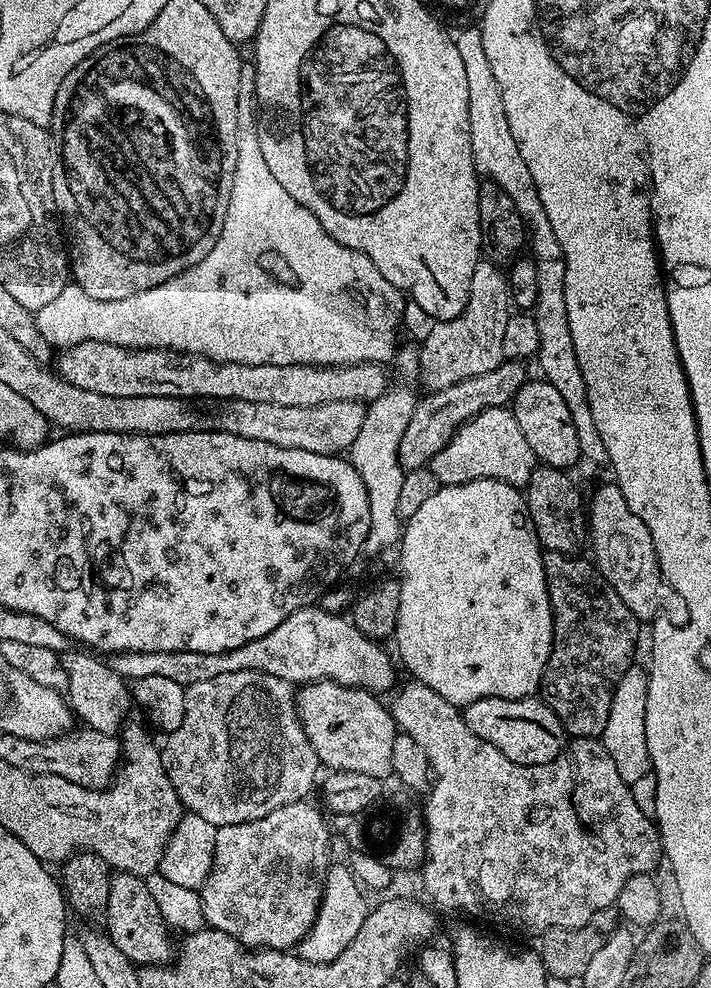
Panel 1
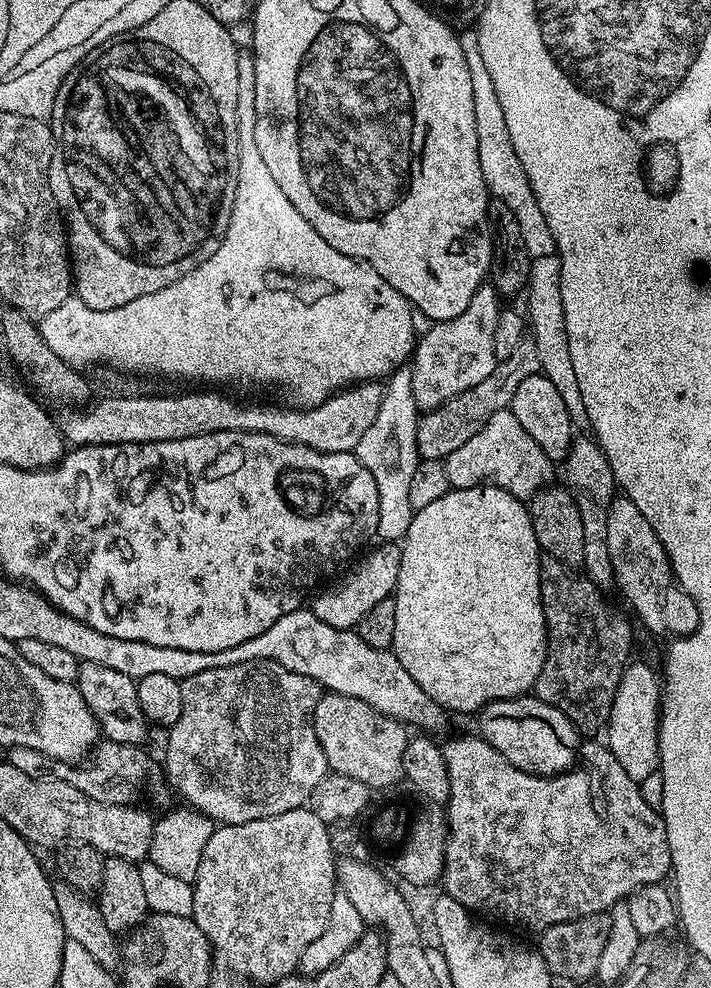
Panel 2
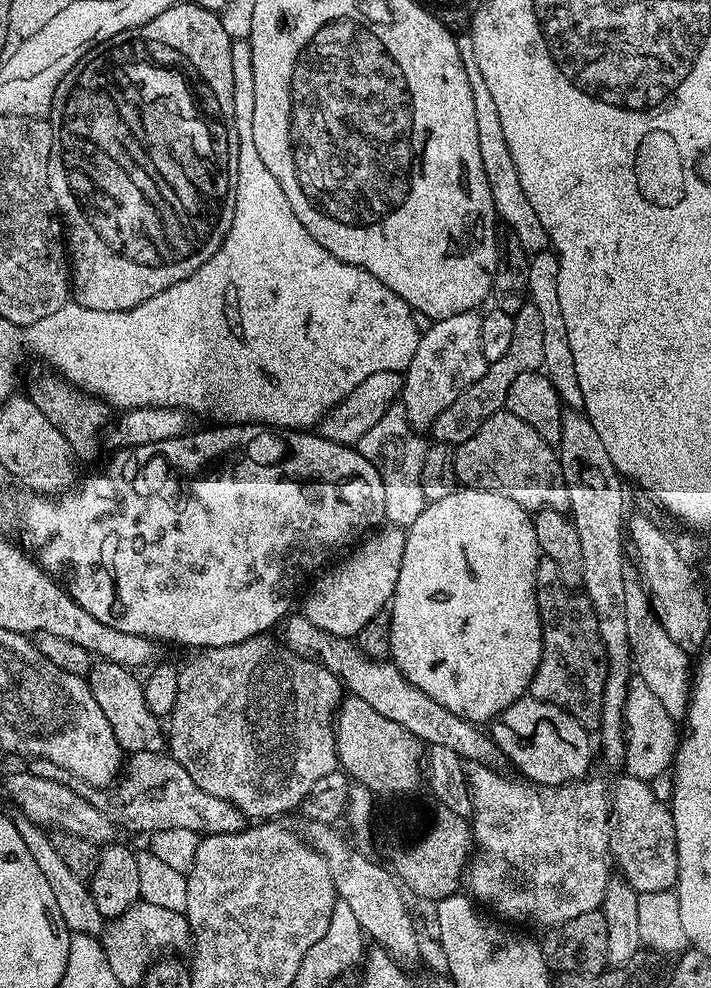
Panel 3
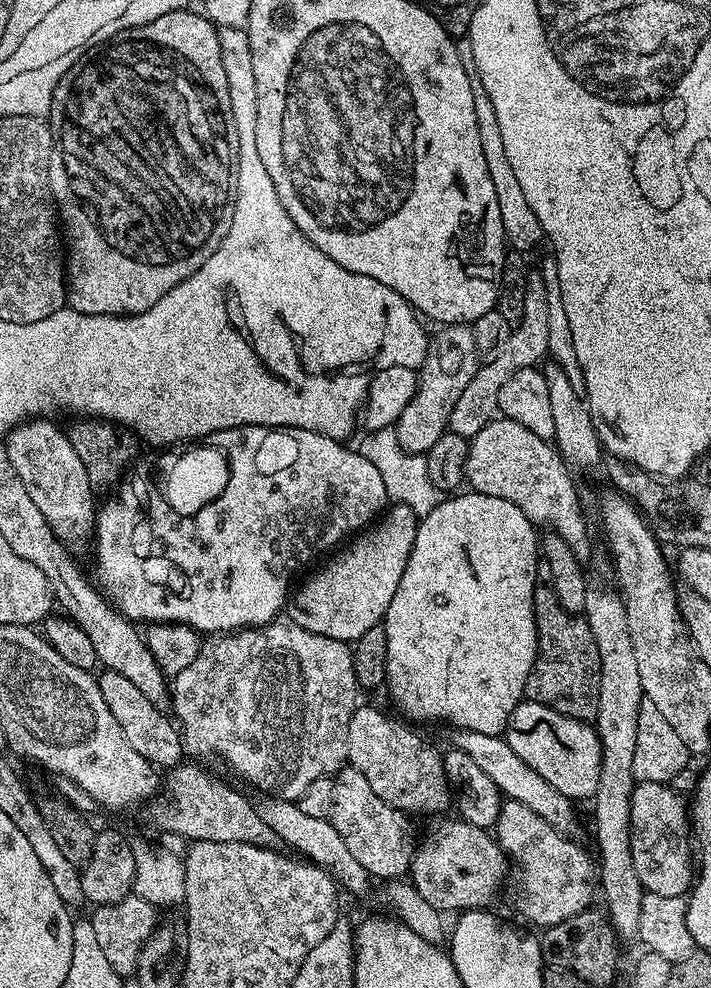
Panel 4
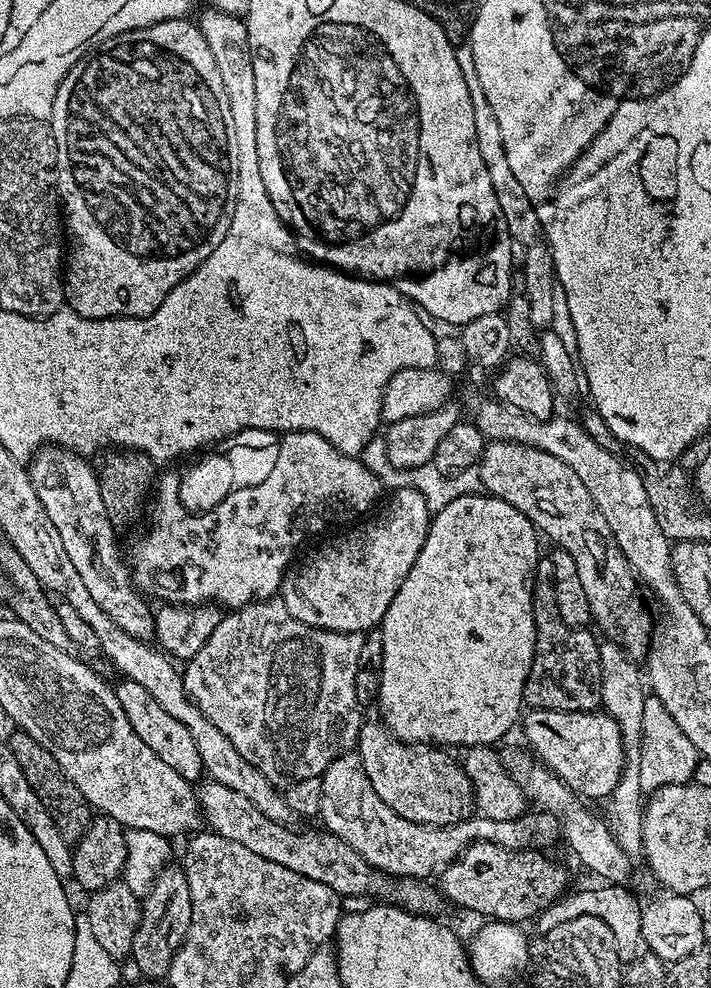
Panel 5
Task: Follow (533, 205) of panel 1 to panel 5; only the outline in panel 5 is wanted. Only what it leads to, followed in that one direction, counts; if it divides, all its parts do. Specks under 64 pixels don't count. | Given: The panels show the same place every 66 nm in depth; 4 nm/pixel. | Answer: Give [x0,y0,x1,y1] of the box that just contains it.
[456,47,542,246]

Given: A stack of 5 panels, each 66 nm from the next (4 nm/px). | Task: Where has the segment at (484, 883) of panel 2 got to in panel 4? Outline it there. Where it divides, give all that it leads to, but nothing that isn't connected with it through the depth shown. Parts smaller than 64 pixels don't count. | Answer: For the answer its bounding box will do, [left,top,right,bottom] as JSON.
[494,780,694,929]

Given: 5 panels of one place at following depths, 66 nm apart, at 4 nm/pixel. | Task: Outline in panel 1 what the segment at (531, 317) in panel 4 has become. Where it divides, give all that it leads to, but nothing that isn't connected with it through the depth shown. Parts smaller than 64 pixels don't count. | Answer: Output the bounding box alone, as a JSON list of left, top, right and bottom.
[399,360,528,471]

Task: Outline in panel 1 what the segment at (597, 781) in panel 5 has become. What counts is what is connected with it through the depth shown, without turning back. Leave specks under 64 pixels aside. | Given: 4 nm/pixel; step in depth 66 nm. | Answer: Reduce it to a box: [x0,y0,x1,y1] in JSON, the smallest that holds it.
[462,698,566,766]

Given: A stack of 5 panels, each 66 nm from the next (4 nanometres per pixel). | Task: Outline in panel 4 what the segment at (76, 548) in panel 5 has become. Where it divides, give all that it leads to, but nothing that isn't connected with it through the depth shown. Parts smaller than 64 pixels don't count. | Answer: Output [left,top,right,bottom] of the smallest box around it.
[7,419,98,545]

